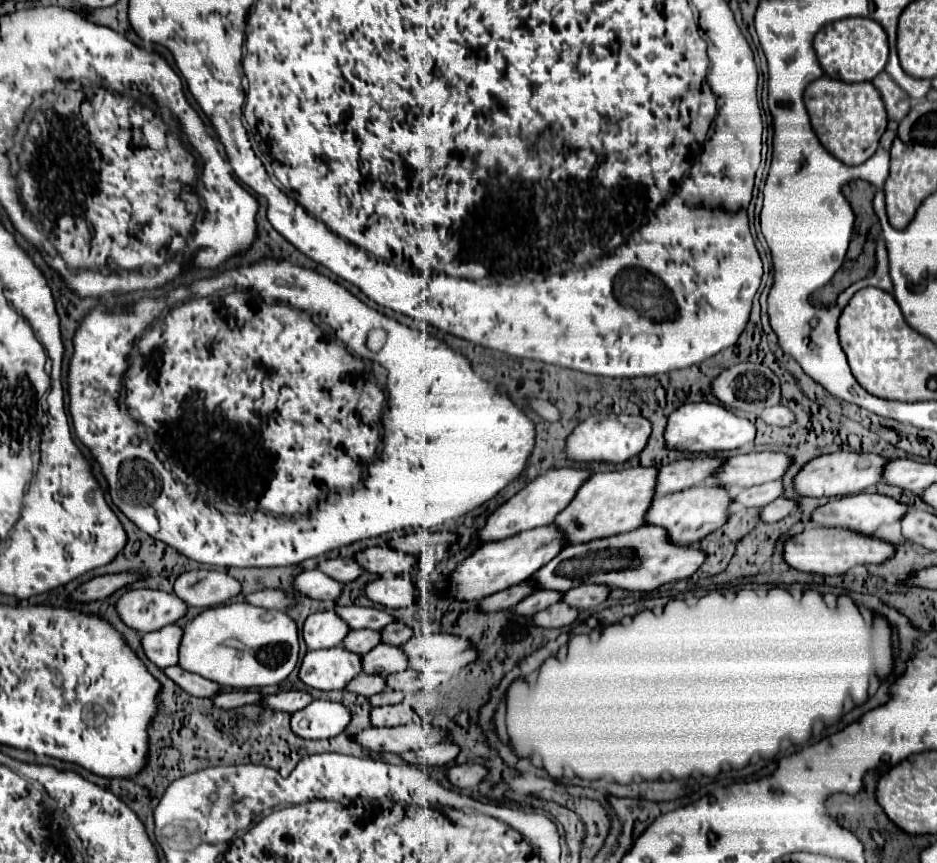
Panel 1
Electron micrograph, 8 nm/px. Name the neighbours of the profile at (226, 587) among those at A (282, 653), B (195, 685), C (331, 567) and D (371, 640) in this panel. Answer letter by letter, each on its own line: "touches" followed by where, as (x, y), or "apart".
A: touches (216, 605)
B: apart
C: apart
D: apart

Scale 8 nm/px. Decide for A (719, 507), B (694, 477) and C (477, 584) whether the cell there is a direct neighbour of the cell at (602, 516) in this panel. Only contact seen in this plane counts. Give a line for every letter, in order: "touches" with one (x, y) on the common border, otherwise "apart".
A: touches (648, 509)
B: touches (655, 481)
C: touches (560, 532)

